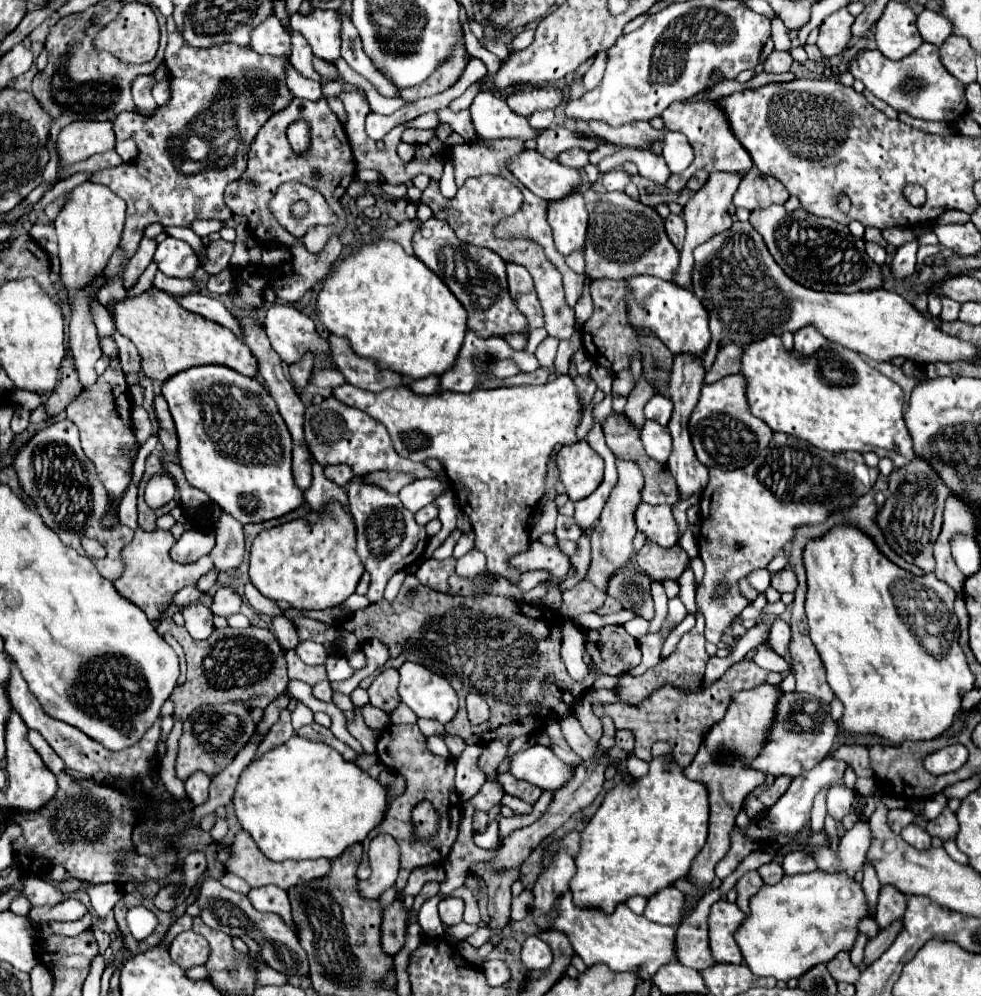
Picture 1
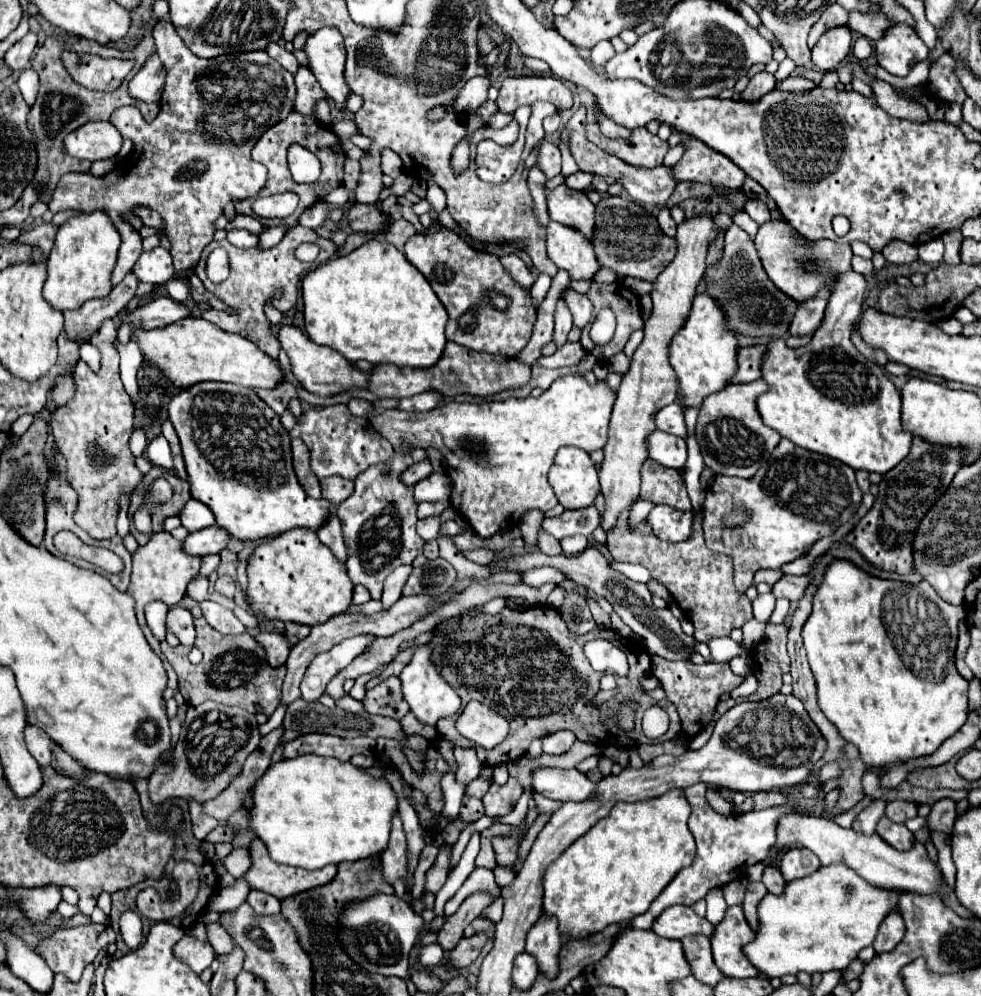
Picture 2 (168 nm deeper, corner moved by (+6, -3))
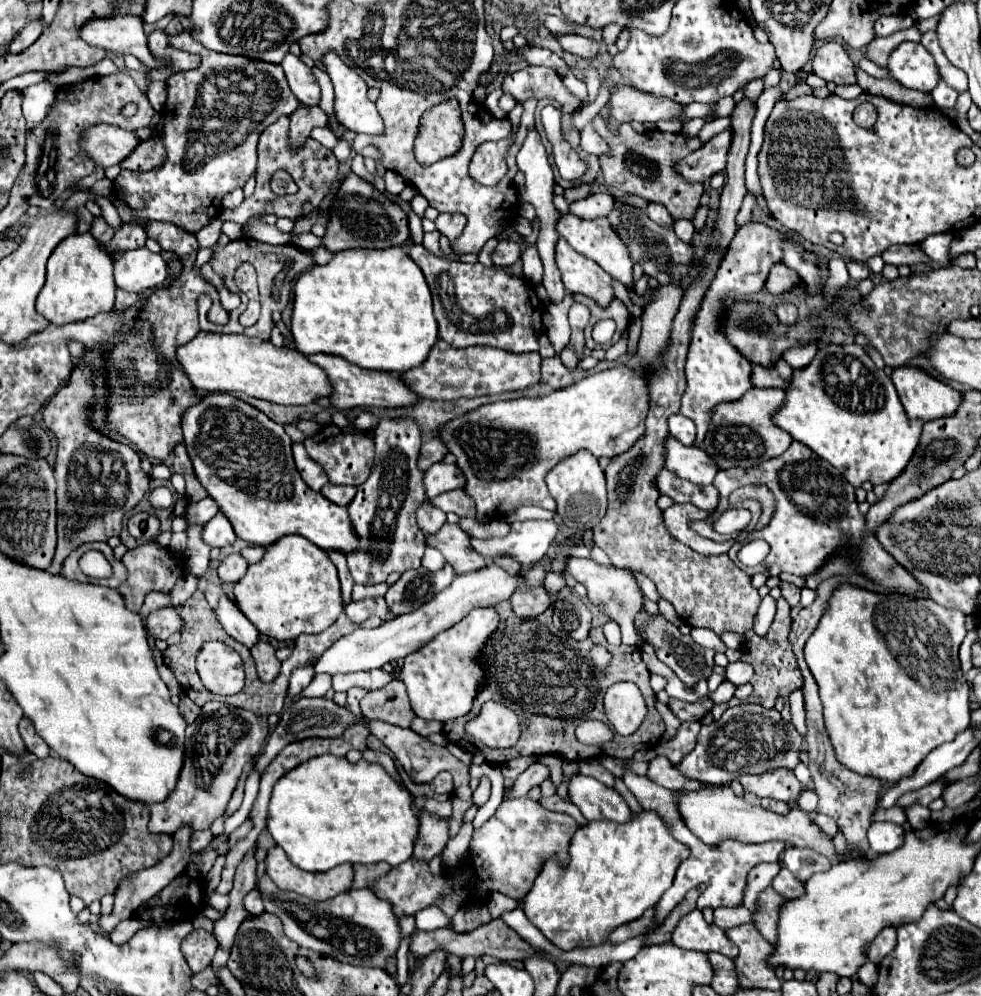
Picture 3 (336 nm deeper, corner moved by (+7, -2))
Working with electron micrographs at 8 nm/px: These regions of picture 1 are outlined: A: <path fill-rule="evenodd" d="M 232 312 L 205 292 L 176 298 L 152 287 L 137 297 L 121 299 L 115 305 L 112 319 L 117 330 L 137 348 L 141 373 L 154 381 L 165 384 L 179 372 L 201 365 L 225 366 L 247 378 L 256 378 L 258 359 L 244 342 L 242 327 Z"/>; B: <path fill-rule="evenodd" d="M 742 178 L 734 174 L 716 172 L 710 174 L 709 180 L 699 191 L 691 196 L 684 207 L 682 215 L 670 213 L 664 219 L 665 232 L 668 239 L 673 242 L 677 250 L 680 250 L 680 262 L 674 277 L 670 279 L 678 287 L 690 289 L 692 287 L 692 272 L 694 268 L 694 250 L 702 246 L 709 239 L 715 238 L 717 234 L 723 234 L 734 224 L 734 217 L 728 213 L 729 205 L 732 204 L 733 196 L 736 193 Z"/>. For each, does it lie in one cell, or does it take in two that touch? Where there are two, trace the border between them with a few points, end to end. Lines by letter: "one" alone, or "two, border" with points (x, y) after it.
A: two, border (176, 298), (176, 302), (187, 310), (226, 326), (243, 340)
B: two, border (682, 215), (685, 224), (685, 236), (680, 249)

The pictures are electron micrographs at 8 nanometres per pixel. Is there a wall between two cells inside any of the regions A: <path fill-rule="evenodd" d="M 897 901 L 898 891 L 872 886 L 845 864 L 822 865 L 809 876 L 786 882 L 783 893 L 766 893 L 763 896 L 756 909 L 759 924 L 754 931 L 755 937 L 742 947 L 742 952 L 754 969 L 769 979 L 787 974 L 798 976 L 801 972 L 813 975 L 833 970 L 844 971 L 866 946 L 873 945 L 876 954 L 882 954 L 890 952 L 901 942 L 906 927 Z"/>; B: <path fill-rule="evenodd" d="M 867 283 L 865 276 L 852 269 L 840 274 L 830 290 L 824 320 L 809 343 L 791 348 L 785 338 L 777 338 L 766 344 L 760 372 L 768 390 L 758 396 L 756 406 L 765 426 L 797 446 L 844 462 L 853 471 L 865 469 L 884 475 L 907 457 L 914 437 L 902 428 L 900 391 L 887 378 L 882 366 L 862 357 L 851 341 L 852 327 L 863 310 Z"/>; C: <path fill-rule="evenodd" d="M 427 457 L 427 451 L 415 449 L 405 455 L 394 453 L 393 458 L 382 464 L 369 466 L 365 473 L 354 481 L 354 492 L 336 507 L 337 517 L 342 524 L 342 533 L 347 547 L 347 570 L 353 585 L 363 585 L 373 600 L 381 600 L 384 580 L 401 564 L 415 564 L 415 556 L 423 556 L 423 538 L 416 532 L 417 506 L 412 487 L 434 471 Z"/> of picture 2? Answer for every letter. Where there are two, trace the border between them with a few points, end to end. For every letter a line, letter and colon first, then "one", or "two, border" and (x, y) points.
A: two, border (897, 907), (894, 906), (884, 916), (878, 925), (876, 934), (871, 942), (872, 944)
B: one
C: two, border (427, 459), (425, 458), (412, 464), (399, 475), (399, 480), (411, 487)

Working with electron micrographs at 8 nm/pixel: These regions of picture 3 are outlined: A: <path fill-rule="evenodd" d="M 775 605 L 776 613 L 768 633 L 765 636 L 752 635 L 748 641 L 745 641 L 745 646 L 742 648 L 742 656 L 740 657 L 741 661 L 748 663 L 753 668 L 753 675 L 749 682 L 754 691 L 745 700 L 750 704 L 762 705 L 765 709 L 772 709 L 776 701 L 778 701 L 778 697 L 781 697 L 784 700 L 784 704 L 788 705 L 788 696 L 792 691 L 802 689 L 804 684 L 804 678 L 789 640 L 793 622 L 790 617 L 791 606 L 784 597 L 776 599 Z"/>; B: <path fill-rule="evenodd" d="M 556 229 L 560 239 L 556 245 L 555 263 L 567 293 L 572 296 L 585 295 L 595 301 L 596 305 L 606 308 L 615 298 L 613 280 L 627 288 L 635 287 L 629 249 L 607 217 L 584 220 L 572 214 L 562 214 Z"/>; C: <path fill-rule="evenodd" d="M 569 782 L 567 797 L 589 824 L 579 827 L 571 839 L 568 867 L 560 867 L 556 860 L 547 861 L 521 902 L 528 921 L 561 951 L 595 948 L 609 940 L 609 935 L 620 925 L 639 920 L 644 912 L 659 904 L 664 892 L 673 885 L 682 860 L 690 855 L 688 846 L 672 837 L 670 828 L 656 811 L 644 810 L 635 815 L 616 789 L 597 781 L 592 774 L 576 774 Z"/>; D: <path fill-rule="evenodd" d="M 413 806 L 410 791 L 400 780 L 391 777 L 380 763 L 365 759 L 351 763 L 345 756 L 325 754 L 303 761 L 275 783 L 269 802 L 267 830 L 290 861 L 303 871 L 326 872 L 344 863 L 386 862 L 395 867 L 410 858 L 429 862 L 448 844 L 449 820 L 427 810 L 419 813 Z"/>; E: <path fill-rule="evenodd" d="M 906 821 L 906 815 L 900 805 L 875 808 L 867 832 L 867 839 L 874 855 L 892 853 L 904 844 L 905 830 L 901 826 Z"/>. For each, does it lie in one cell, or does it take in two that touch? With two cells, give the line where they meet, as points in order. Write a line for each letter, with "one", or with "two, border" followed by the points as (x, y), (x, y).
A: one
B: two, border (560, 236), (576, 251), (594, 260), (613, 279)
C: two, border (635, 816), (629, 820), (619, 822), (605, 819), (589, 822)
D: two, border (420, 813), (418, 815), (420, 824), (413, 847), (413, 857)
E: two, border (871, 822), (891, 821), (901, 825)

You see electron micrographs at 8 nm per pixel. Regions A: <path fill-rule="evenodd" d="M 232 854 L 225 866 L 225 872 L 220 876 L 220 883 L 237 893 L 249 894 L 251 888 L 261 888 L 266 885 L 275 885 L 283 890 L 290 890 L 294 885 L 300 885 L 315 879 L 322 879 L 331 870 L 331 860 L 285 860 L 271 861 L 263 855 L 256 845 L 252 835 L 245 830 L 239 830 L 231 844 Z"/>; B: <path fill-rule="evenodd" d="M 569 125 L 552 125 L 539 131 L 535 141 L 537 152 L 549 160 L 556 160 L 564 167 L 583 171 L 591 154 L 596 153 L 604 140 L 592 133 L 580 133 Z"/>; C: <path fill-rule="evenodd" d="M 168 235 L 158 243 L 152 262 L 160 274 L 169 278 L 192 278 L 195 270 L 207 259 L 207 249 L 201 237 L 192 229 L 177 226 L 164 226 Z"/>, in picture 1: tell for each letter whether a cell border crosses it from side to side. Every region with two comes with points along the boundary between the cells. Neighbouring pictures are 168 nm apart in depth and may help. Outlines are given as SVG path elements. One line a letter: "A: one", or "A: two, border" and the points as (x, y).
A: two, border (225, 871), (230, 871), (240, 876), (252, 887)
B: two, border (590, 155), (581, 149), (567, 149), (563, 150), (556, 157), (556, 160)
C: two, border (168, 236), (184, 240), (195, 251), (200, 264)

